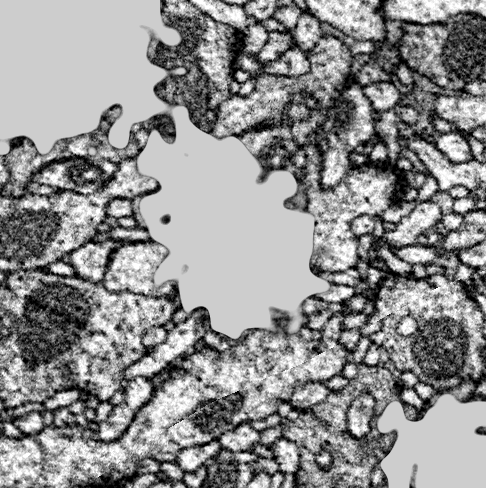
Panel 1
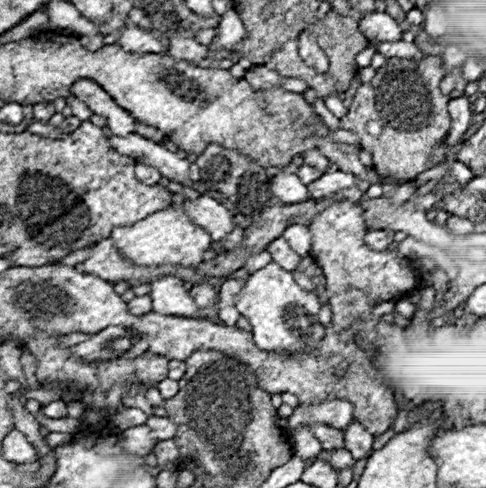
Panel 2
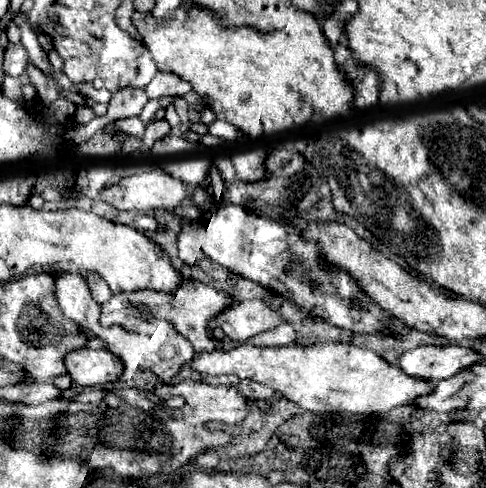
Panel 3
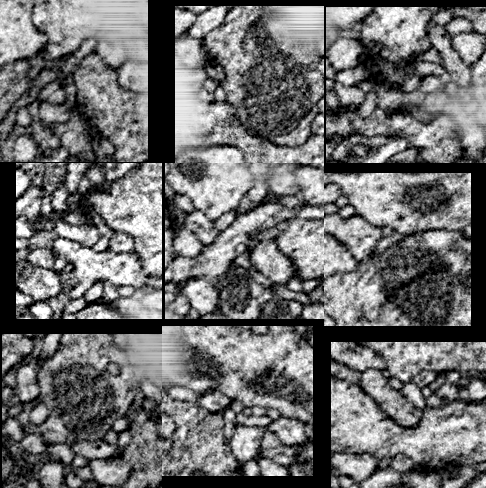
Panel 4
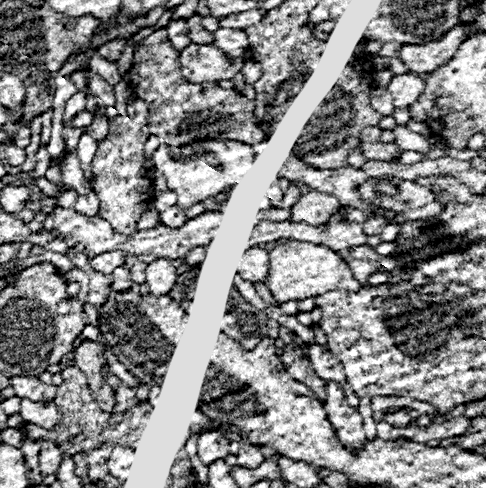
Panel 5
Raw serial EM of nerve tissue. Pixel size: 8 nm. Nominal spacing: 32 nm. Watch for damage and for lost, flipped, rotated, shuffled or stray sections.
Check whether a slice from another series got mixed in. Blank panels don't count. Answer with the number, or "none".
3

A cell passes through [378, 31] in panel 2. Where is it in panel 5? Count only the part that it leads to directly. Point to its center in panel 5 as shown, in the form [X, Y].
[47, 416]

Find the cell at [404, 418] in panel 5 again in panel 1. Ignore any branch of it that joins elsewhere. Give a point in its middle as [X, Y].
[63, 418]

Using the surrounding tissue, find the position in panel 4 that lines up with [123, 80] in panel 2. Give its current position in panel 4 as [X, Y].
[368, 424]

